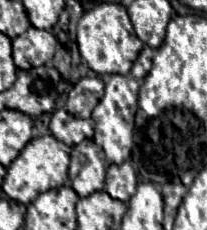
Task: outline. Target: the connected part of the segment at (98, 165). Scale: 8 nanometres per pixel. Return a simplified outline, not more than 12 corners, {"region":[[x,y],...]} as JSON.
{"region":[[73,146],[69,180],[79,196],[103,190],[105,152]]}

